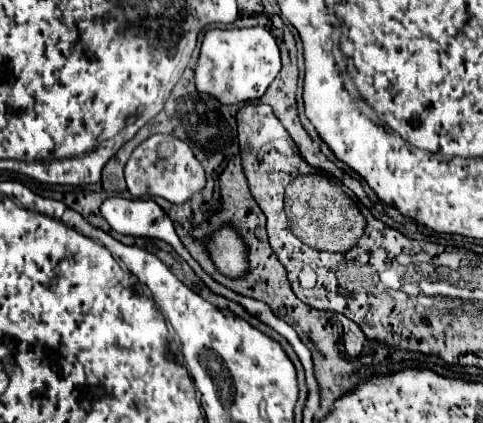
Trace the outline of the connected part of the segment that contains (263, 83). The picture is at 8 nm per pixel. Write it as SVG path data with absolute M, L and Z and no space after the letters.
M211 28L201 42L199 60L195 66L195 86L199 92L217 98L221 104L239 104L257 100L265 94L273 78L281 70L281 58L275 38L265 28L221 30Z

